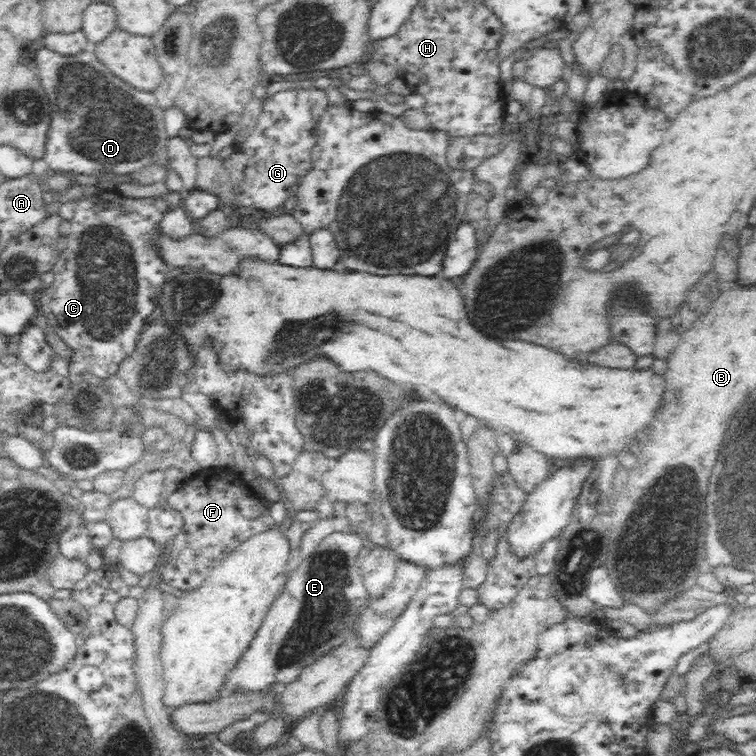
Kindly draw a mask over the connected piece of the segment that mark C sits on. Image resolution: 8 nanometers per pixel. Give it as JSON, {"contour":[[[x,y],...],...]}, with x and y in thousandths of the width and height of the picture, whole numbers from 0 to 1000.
{"contour":[[[169,250],[152,251],[152,253],[136,253],[130,257],[119,258],[116,262],[111,262],[104,269],[102,276],[93,279],[90,296],[93,298],[91,307],[87,308],[89,327],[83,332],[77,332],[74,344],[67,352],[67,360],[71,366],[71,372],[60,381],[61,389],[56,390],[53,399],[50,399],[53,417],[61,418],[63,426],[66,426],[65,434],[71,434],[71,438],[81,446],[81,450],[94,462],[94,472],[90,479],[91,492],[99,493],[114,499],[119,495],[135,503],[140,503],[144,499],[155,497],[156,481],[161,479],[161,474],[172,471],[177,458],[180,458],[180,450],[184,447],[184,438],[188,437],[188,429],[190,422],[196,421],[208,405],[212,402],[213,389],[216,388],[216,378],[222,362],[222,349],[216,344],[208,328],[208,315],[213,307],[213,291],[225,280],[225,270],[214,262],[177,262]]]}

